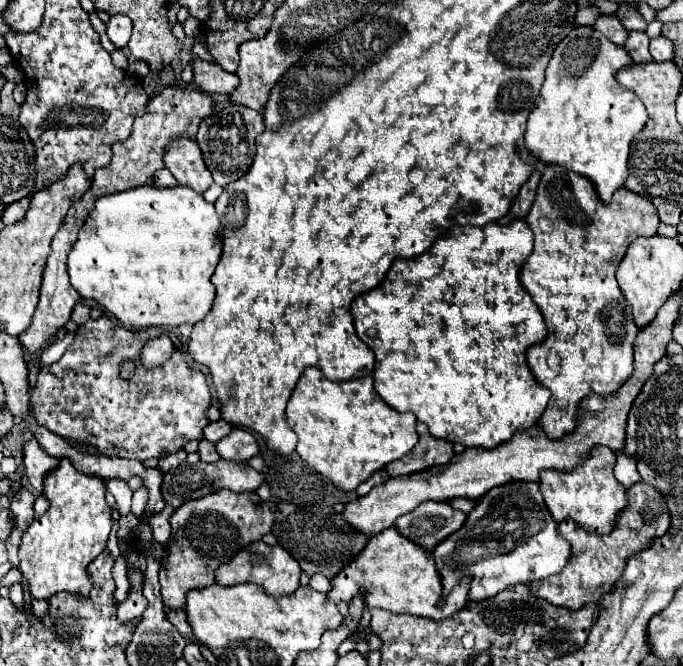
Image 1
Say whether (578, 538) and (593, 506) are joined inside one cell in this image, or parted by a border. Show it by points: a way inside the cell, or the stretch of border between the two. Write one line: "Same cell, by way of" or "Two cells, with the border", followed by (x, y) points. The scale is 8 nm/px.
Two cells, with the border (566, 519), (572, 519), (576, 525), (585, 529), (588, 533), (593, 533), (597, 536), (602, 534)

